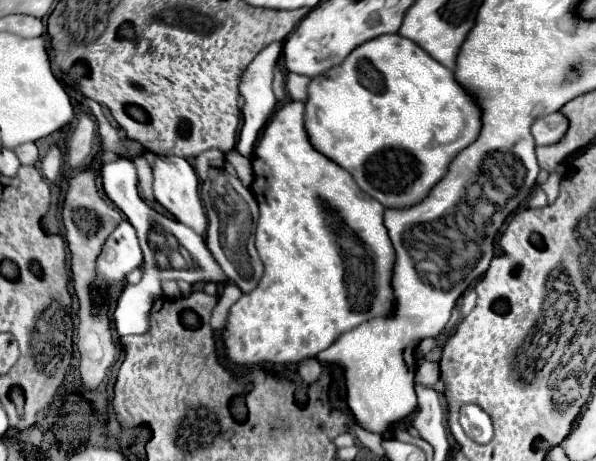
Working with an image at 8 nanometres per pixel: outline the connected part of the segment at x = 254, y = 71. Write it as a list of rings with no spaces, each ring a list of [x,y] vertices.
[[[274,41],[270,43],[268,47],[264,47],[256,57],[254,61],[248,65],[248,69],[242,73],[242,81],[240,81],[240,93],[244,97],[244,107],[242,107],[242,127],[240,127],[240,135],[238,135],[238,143],[236,143],[236,149],[244,155],[244,157],[250,157],[252,155],[252,147],[258,139],[258,133],[262,131],[264,123],[270,119],[274,107],[276,107],[276,97],[272,93],[272,83],[274,79],[274,65],[278,63],[280,59],[280,53],[282,53],[282,43],[280,41]]]

